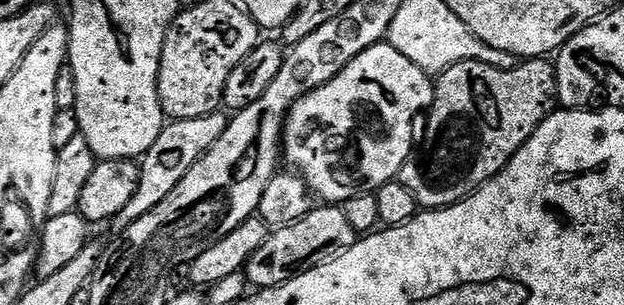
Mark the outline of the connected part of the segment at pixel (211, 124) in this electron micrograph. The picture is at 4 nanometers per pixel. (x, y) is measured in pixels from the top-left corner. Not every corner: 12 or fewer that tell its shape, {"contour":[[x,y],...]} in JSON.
{"contour":[[222,111],[170,121],[139,162],[117,222],[142,218],[176,189],[229,125]]}

